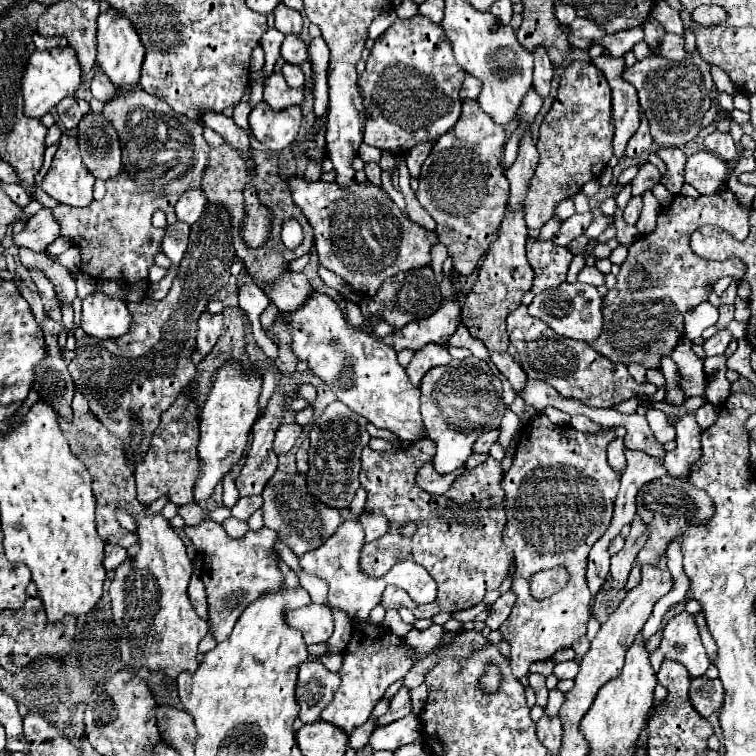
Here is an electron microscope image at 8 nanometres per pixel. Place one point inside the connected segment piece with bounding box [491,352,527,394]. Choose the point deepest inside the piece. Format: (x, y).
(505, 364)

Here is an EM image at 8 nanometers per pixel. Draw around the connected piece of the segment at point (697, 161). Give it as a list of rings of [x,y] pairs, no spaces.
[[[697,152],[689,156],[685,166],[685,182],[695,186],[699,194],[715,194],[731,174],[733,170],[729,170],[727,162],[711,152]]]

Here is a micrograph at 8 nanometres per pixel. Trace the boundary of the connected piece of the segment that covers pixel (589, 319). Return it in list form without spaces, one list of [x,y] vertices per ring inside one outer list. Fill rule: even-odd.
[[[563,282],[555,290],[547,290],[547,292],[537,294],[533,298],[533,302],[529,304],[529,314],[543,320],[557,334],[589,344],[593,340],[597,340],[597,336],[601,336],[601,328],[603,328],[601,306],[603,306],[603,296],[599,294],[599,290],[595,286],[583,284],[583,282],[581,282],[581,286]]]

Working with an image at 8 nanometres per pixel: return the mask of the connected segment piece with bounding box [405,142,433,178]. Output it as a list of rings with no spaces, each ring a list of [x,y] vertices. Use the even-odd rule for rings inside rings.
[[[431,142],[417,144],[417,146],[415,146],[413,150],[409,150],[409,154],[405,156],[405,162],[407,162],[407,166],[409,166],[409,174],[411,174],[413,178],[419,176],[419,170],[421,170],[425,158],[427,158],[429,152],[431,152],[431,146],[433,146]]]

